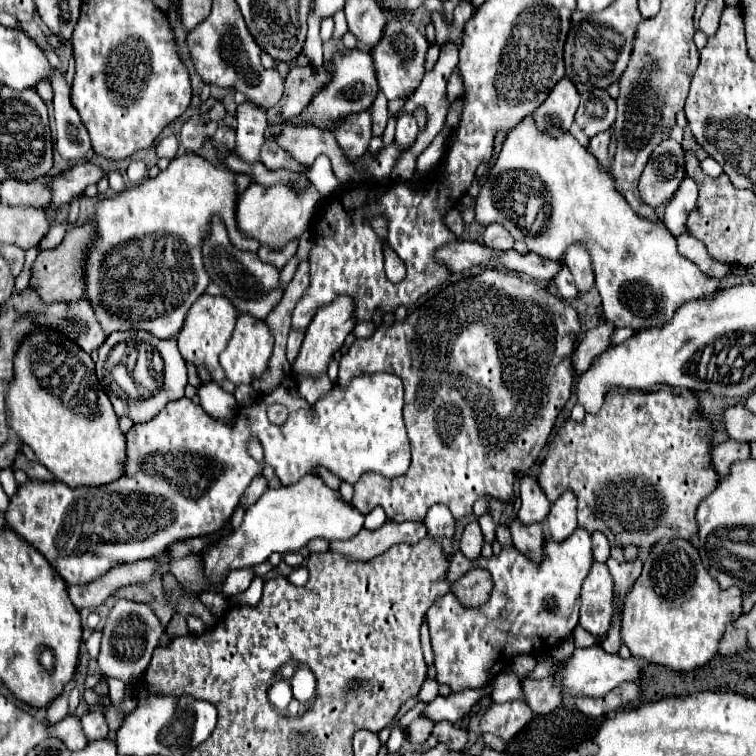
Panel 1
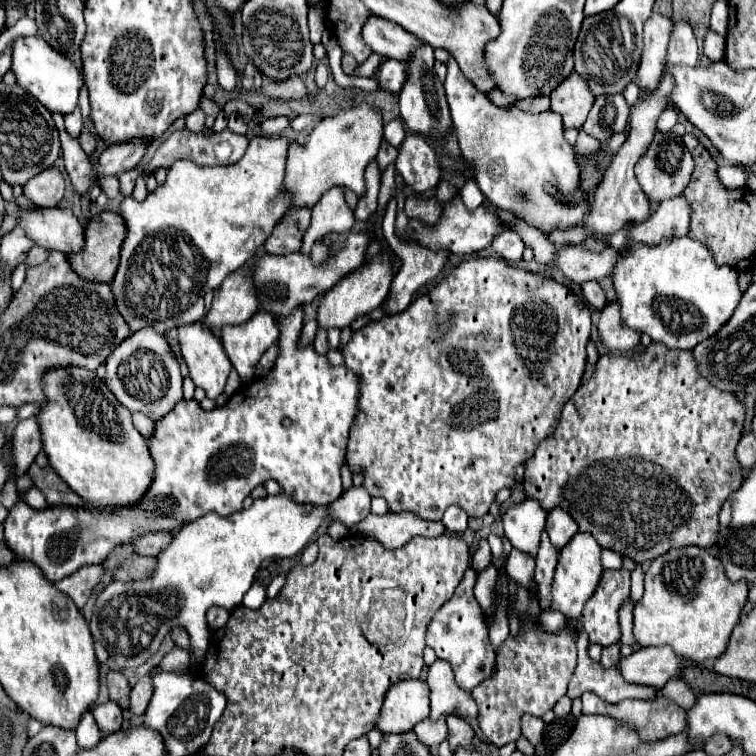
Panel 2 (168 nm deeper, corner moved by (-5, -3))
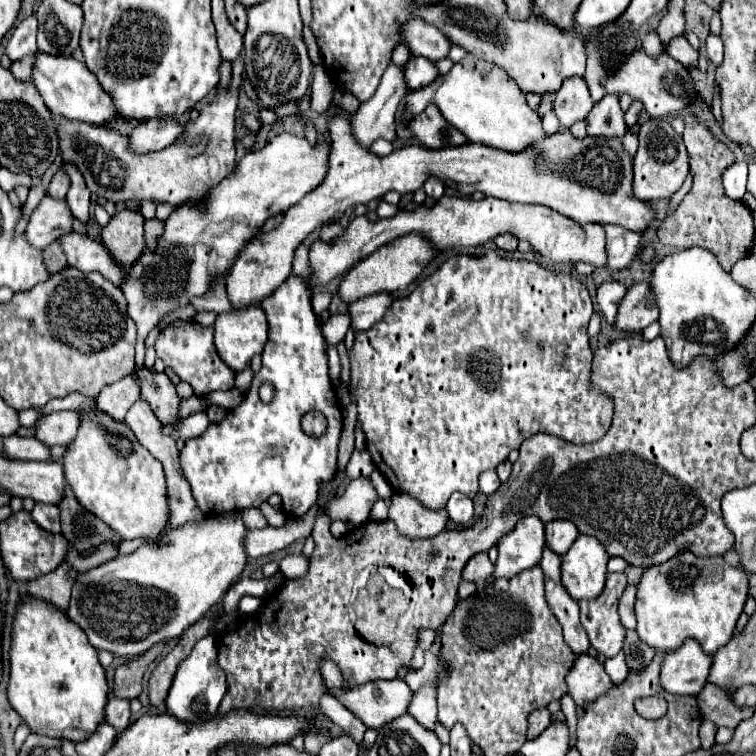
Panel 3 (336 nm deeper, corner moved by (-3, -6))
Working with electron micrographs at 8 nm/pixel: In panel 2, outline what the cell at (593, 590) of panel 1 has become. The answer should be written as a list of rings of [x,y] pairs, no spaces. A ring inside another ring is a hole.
[[[605,571],[581,615],[581,627],[589,635],[591,643],[599,643],[601,647],[619,643],[619,607],[627,601],[627,597],[629,571]]]

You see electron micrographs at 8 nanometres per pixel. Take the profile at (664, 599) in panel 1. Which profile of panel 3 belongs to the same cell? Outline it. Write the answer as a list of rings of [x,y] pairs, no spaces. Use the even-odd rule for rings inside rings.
[[[685,550],[675,558],[667,560],[665,564],[647,568],[645,574],[641,576],[641,582],[637,586],[637,602],[635,602],[637,634],[641,642],[645,642],[657,652],[677,650],[677,644],[683,644],[683,640],[693,638],[701,644],[705,654],[713,656],[715,650],[727,644],[727,640],[733,636],[733,630],[739,614],[743,612],[745,600],[747,600],[747,574],[741,568],[729,566],[723,560],[723,556],[699,558],[693,552]]]

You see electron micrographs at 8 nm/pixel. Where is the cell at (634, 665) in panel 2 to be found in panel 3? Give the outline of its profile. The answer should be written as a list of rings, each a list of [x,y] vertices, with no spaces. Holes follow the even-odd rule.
[[[685,640],[677,650],[667,652],[661,664],[659,684],[665,692],[695,696],[707,682],[711,656],[707,656],[697,640]]]

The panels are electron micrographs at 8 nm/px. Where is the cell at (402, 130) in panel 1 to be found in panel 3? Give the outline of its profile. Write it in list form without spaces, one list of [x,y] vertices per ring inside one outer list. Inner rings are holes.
[[[429,176],[425,180],[425,184],[423,184],[423,190],[425,190],[427,196],[433,196],[435,200],[439,200],[443,196],[443,192],[445,192],[445,184],[441,184],[441,180],[437,180],[435,176]]]

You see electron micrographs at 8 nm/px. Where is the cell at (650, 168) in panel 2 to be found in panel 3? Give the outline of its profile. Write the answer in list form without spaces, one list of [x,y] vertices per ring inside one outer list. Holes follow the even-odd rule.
[[[669,120],[643,122],[641,130],[639,130],[639,150],[633,158],[633,192],[635,192],[635,196],[639,200],[645,200],[645,202],[669,198],[671,194],[675,194],[683,186],[687,174],[689,174],[689,154],[687,154],[687,148],[685,148],[681,136],[671,128],[671,122]]]

